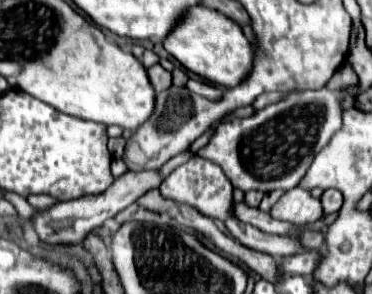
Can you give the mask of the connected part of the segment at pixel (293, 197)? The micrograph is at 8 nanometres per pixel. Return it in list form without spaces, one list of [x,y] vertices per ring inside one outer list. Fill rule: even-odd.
[[[295,186],[279,198],[279,202],[269,210],[269,214],[271,218],[279,218],[281,222],[305,226],[317,222],[323,216],[323,208],[321,202],[313,198],[307,190]]]

